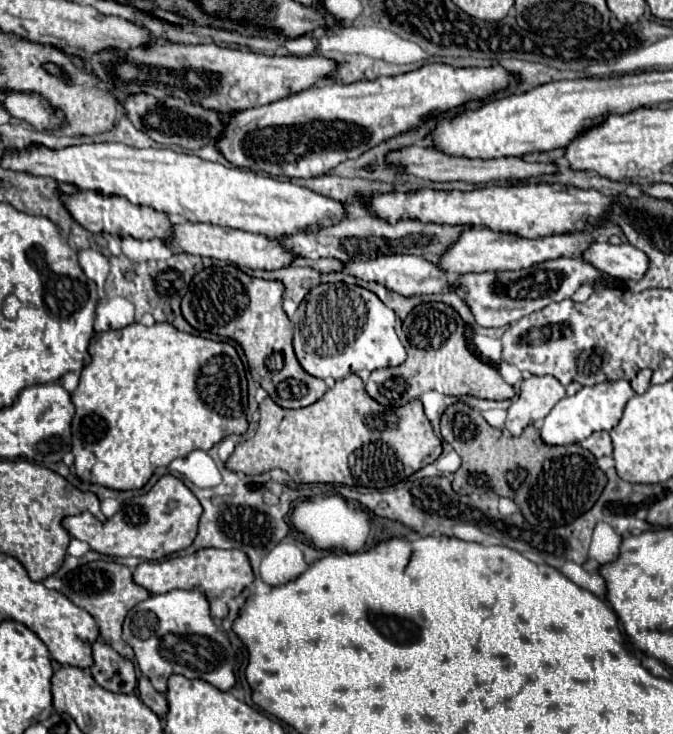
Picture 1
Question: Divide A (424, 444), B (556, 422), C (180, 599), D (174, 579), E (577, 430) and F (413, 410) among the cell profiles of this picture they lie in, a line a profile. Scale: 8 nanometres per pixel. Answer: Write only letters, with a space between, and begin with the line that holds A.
A F
B E
C
D

